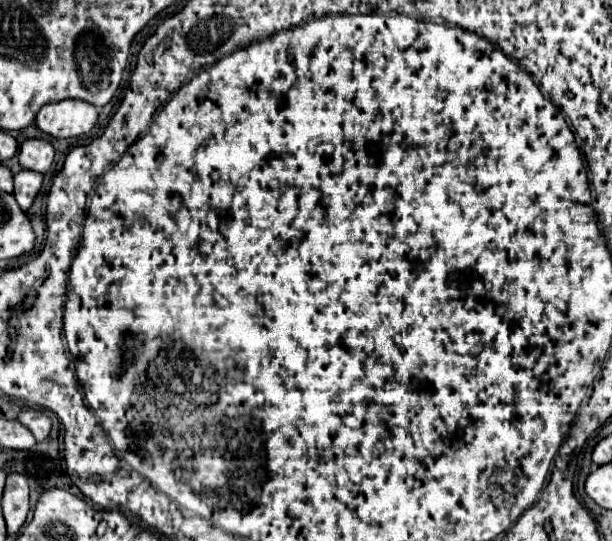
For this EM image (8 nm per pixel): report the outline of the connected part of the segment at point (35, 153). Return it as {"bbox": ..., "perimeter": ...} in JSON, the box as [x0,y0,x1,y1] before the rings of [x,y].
{"bbox":[19,139,55,173],"perimeter":[[[25,139],[19,147],[19,163],[23,169],[47,173],[53,163],[55,149],[45,139]]]}

